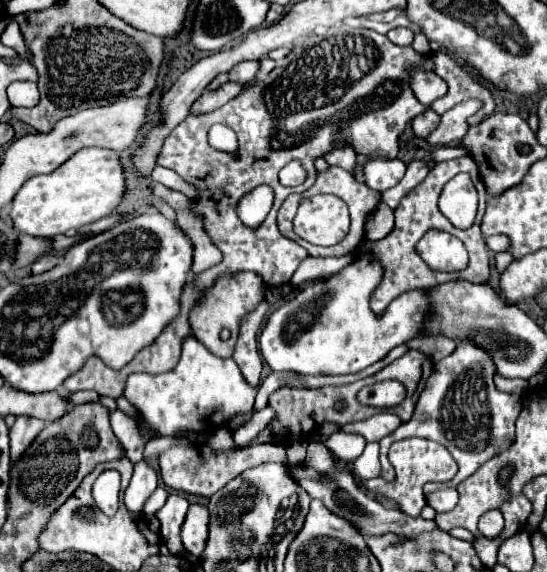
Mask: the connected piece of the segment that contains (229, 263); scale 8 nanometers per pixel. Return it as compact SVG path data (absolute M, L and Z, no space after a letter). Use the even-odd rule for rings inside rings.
M339 24L327 30L327 36L309 36L305 38L307 44L299 44L293 48L293 52L281 62L277 64L277 68L267 76L265 86L263 84L253 84L249 88L245 88L237 98L229 100L225 106L209 112L209 114L189 114L163 142L163 148L157 156L157 164L175 170L185 182L191 182L199 188L199 198L193 200L193 210L203 218L205 222L205 230L209 232L209 236L213 238L215 246L223 252L223 262L213 266L211 270L199 274L193 282L189 282L183 290L181 296L181 314L179 318L169 324L163 334L155 340L153 346L141 350L133 362L129 362L123 370L109 370L105 364L101 364L99 358L89 358L89 362L77 372L73 374L69 380L65 380L65 390L67 392L79 392L79 390L97 390L101 396L123 396L125 390L125 378L133 372L147 372L147 374L161 374L161 372L169 372L173 370L181 356L181 344L185 338L193 336L191 324L189 324L189 312L191 308L201 300L201 296L205 296L205 290L211 288L217 278L221 274L237 274L237 272L245 272L251 270L257 276L261 276L261 280L265 282L265 286L273 288L273 286L283 286L291 280L293 272L297 270L297 266L303 262L307 254L307 250L303 246L299 246L297 242L285 238L279 230L277 230L277 210L281 206L281 202L287 198L287 194L291 192L303 192L307 188L313 186L315 180L315 168L313 162L321 156L325 156L327 152L331 152L337 146L349 144L357 154L363 154L365 158L397 158L399 154L399 136L405 130L405 124L411 122L415 116L419 116L423 112L421 102L415 98L413 90L409 88L409 76L405 66L407 64L417 64L417 62L425 62L425 56L417 54L411 46L395 46L393 42L389 42L387 36L377 34L373 30L367 28L353 28L347 24ZM213 124L225 124L229 126L237 138L239 138L239 152L237 154L225 154L221 150L215 150L209 146L207 142L207 132ZM291 160L301 160L305 170L309 172L309 180L297 188L285 188L279 184L279 170L291 162ZM267 184L273 188L275 192L275 202L273 208L267 216L267 220L263 222L261 228L253 230L247 228L239 216L237 216L237 204L239 198L243 198L245 194L249 194L253 188Z

